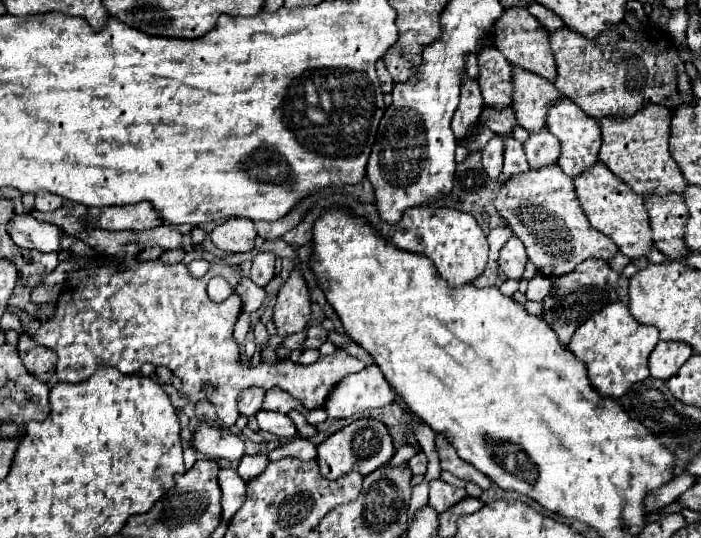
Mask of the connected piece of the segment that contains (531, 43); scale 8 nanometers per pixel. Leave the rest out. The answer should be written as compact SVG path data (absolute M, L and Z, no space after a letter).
M508 8L504 14L496 20L496 34L494 34L494 46L508 58L512 66L518 66L522 70L534 72L550 82L556 80L556 60L548 42L548 32L542 28L542 24L526 10L526 8Z

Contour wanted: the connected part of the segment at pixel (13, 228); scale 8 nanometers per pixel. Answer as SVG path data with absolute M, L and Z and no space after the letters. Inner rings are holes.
M14 214L8 222L8 234L16 246L38 252L58 252L62 242L62 230L58 226L40 222L30 214Z

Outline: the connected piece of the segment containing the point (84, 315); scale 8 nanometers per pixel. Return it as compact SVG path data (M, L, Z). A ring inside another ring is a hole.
M130 240L120 254L106 258L88 256L88 266L66 278L54 316L42 322L34 334L34 342L38 346L58 352L56 376L60 382L78 384L88 380L100 366L118 368L126 376L134 374L134 368L140 368L146 362L166 366L182 380L180 394L184 394L192 404L200 400L212 402L218 418L232 426L238 418L236 396L244 388L280 388L300 400L304 408L318 410L324 406L328 394L338 382L366 368L362 360L346 354L344 350L338 350L332 356L320 356L310 366L294 364L292 360L244 366L238 344L232 338L232 328L242 312L240 296L232 292L230 298L216 304L206 294L208 280L214 276L228 278L230 286L236 288L240 284L238 270L228 264L214 262L206 276L192 278L184 262L138 262L140 252L142 248ZM108 258L116 260L116 264L106 264ZM206 386L214 388L212 396L204 396Z

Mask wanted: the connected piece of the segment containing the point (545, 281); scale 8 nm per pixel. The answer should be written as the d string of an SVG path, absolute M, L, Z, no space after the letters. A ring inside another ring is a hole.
M536 274L530 282L528 282L528 292L526 292L526 298L528 300L542 300L538 298L538 294L548 294L550 290L550 285L552 283L552 278L546 278L541 274Z

